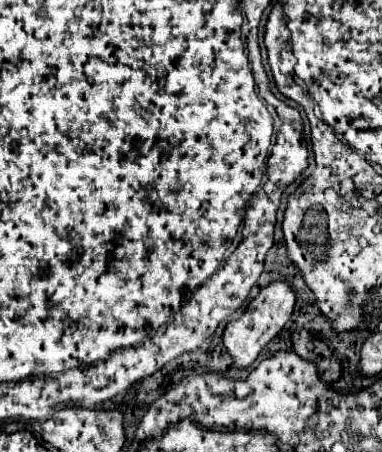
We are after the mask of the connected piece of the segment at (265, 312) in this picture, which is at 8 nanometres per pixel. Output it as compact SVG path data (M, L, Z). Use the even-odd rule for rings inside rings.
M277 280L277 282L271 282L269 286L261 288L259 294L251 300L251 304L249 304L251 314L243 314L241 318L227 324L227 328L223 332L223 342L239 368L247 368L259 356L259 352L265 348L265 344L271 338L275 338L277 332L291 318L293 308L295 308L295 292L293 292L291 284L285 280Z

